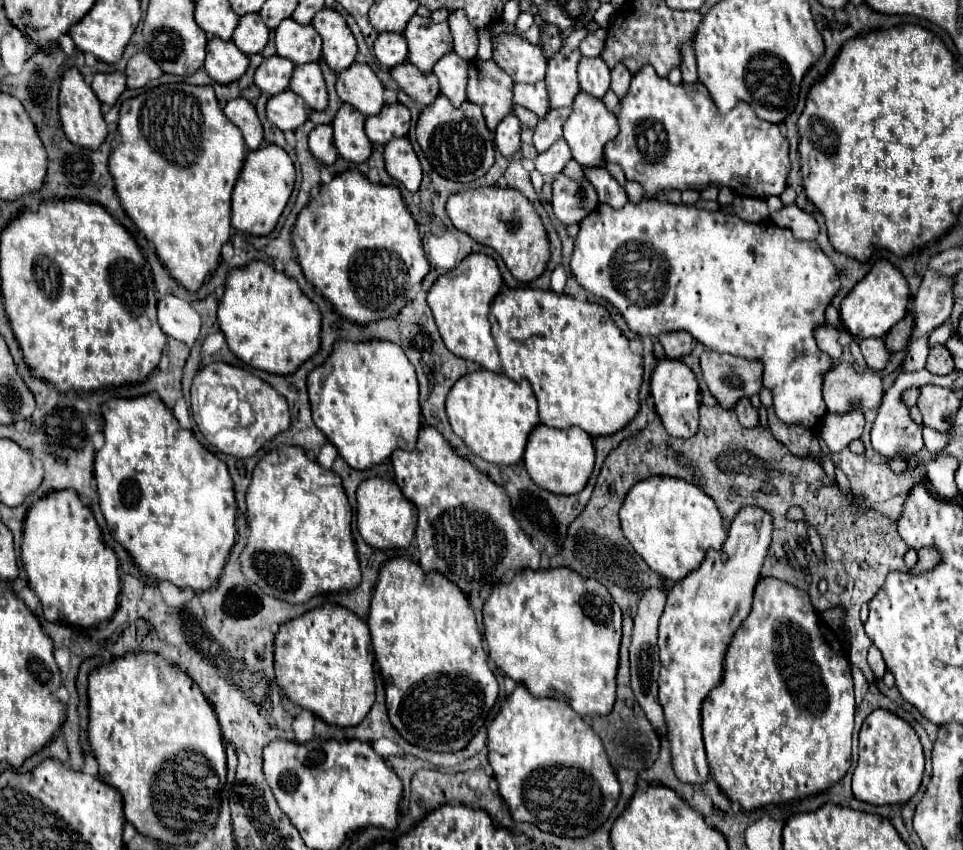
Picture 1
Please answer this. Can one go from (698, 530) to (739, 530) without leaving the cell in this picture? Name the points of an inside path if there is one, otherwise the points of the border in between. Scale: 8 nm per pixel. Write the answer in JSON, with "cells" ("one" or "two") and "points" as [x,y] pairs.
{"cells":"two","points":[[670,585],[681,581],[685,576],[688,576],[689,572],[700,567],[709,550],[720,550],[722,548],[725,536],[727,536],[727,525]]}

